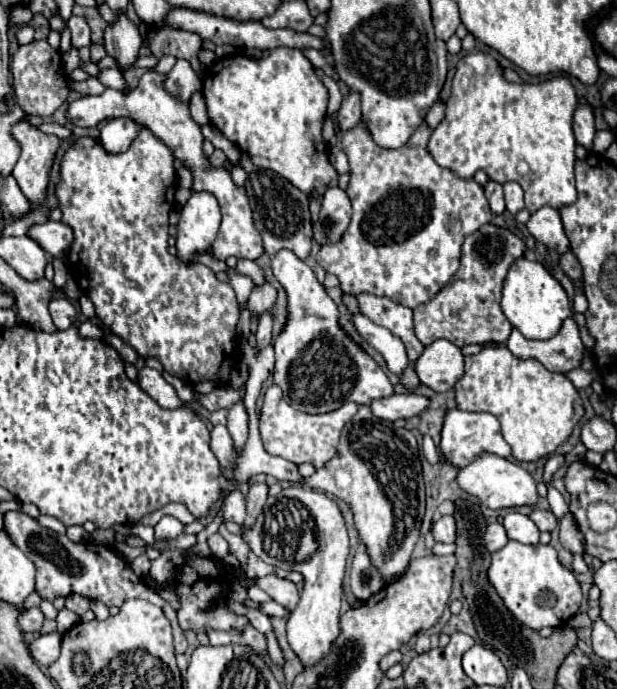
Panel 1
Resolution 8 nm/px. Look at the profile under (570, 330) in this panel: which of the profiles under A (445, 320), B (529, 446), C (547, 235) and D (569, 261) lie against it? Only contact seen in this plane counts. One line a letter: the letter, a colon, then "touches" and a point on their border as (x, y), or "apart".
A: touches (509, 335)
B: touches (532, 357)
C: apart
D: apart

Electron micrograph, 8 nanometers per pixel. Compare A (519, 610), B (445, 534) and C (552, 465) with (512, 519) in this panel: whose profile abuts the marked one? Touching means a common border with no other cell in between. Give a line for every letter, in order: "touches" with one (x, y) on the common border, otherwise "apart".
A: touches (523, 543)
B: apart
C: apart

